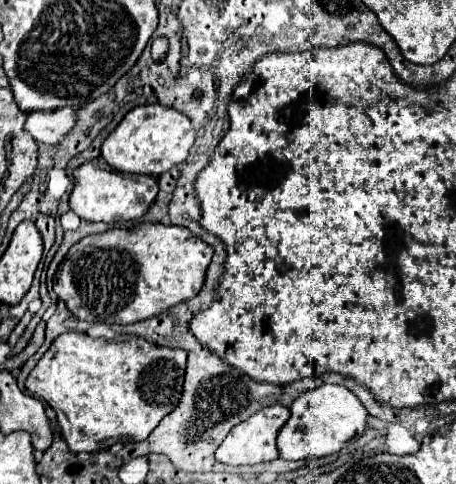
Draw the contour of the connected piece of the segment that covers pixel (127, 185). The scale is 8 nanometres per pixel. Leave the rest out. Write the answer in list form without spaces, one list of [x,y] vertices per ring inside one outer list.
[[[89,161],[73,171],[73,191],[69,195],[69,205],[85,221],[133,221],[151,207],[157,191],[157,181],[151,175],[123,175],[121,171]]]

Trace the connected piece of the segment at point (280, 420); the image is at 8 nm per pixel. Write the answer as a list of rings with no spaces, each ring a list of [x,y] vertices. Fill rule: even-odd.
[[[271,405],[261,409],[257,415],[251,415],[243,423],[235,425],[233,431],[223,439],[223,443],[215,451],[215,459],[227,465],[253,465],[253,463],[263,463],[263,461],[273,461],[279,457],[277,453],[277,433],[281,425],[289,419],[289,409],[283,405]]]

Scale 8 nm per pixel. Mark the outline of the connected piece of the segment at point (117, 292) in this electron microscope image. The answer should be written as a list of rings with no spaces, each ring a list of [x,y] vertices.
[[[137,223],[133,227],[113,227],[105,233],[83,237],[61,261],[53,279],[53,291],[67,303],[67,309],[81,321],[99,323],[137,323],[167,311],[169,307],[195,297],[205,281],[213,247],[179,225]]]

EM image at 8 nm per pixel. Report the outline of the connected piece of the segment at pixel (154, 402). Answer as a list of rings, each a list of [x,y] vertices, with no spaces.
[[[69,331],[51,343],[29,373],[25,387],[53,407],[73,453],[95,453],[117,441],[143,441],[151,435],[159,421],[179,403],[185,361],[185,351],[159,347],[141,337],[107,341]]]

